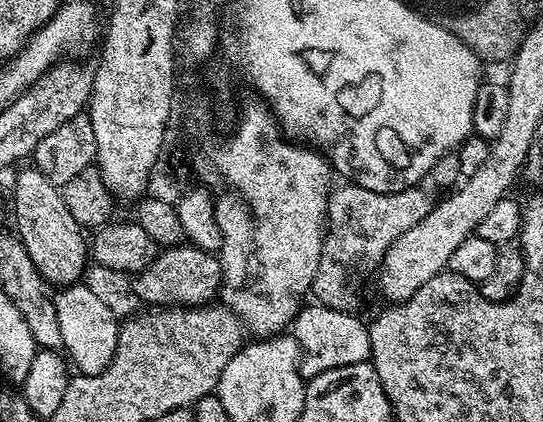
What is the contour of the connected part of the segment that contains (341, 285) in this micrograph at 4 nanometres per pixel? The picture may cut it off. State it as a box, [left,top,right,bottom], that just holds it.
[311,183,431,311]

